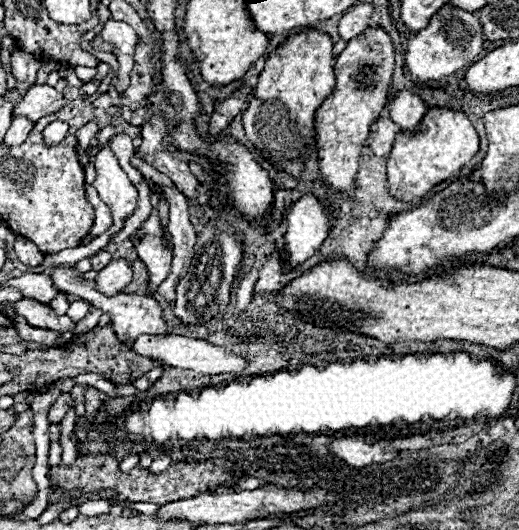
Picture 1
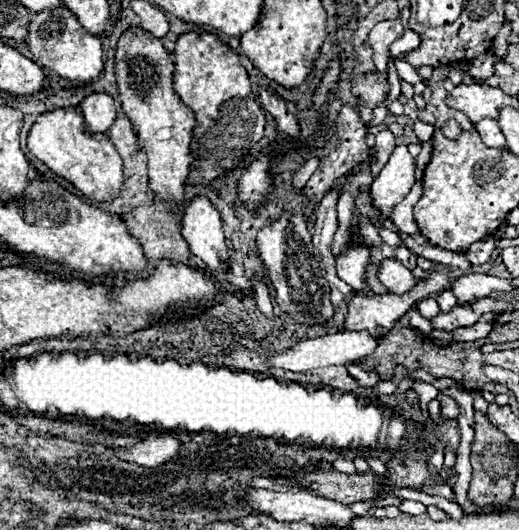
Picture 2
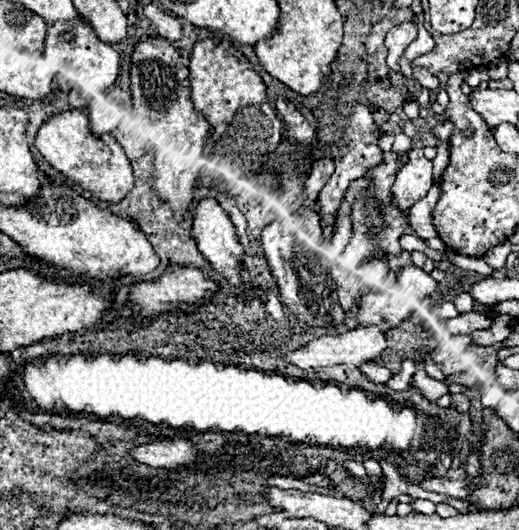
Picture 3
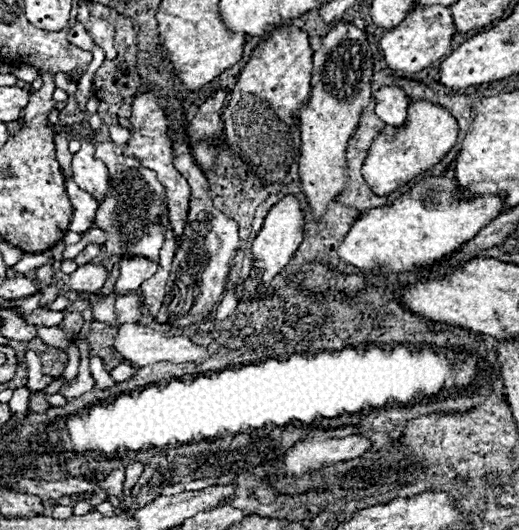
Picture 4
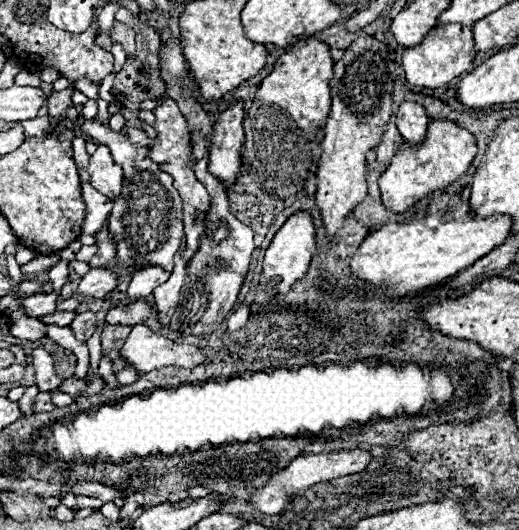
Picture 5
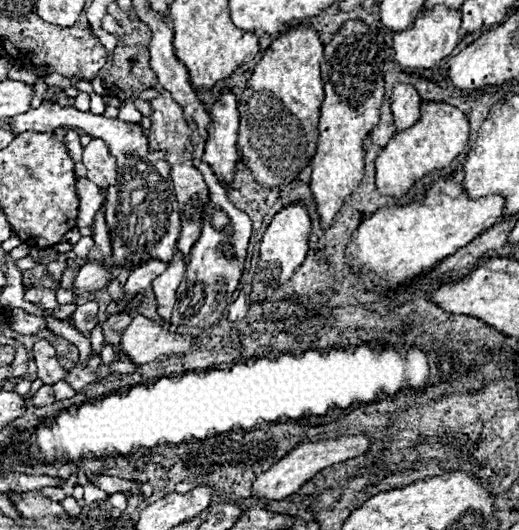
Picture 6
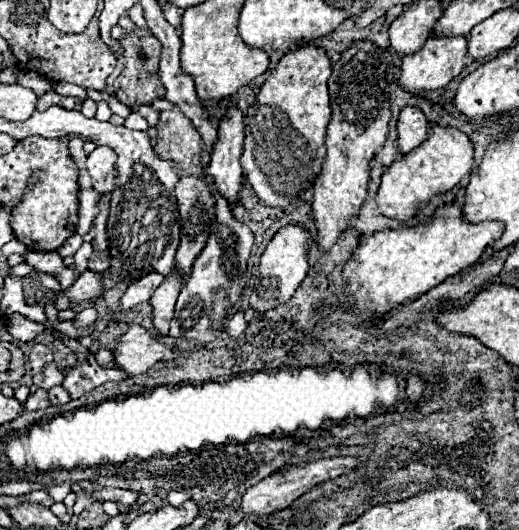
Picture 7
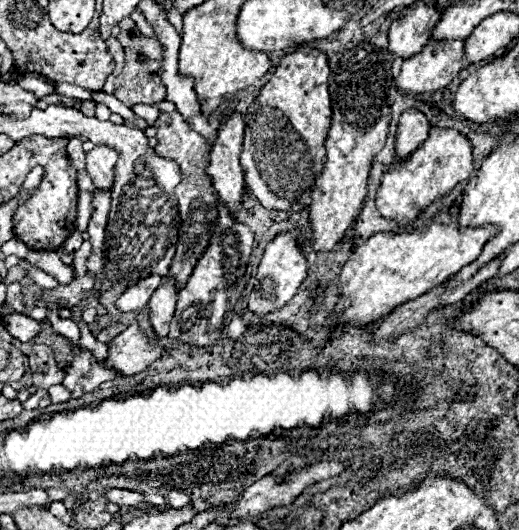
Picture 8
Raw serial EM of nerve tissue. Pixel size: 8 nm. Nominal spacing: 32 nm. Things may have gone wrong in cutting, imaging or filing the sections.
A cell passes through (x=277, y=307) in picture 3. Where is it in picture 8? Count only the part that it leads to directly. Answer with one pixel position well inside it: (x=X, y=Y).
(x=236, y=328)

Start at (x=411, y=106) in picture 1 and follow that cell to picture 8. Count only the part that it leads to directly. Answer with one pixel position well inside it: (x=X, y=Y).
(x=413, y=127)

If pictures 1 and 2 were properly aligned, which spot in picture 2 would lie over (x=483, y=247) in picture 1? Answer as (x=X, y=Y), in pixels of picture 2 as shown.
(x=23, y=244)

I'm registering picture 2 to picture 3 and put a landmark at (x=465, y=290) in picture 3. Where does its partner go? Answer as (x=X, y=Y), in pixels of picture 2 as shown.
(x=449, y=286)

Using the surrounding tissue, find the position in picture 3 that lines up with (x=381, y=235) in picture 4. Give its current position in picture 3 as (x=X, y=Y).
(x=118, y=246)

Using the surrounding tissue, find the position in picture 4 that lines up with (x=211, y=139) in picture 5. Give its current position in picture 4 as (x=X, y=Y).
(x=192, y=132)

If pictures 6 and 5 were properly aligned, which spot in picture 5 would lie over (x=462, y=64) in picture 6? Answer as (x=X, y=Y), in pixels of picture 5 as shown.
(x=470, y=86)

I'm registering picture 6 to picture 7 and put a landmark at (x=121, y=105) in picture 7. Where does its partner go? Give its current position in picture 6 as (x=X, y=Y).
(x=114, y=96)

